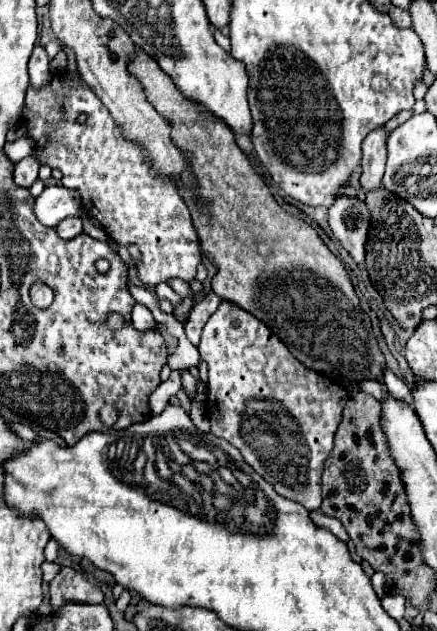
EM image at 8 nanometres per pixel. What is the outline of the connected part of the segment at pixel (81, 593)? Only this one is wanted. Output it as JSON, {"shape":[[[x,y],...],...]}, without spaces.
{"shape":[[[62,567],[62,571],[52,579],[50,583],[50,605],[52,611],[58,611],[58,607],[62,607],[62,603],[102,603],[104,595],[100,591],[100,587],[92,581],[88,581],[82,573],[70,569],[70,567]]]}

